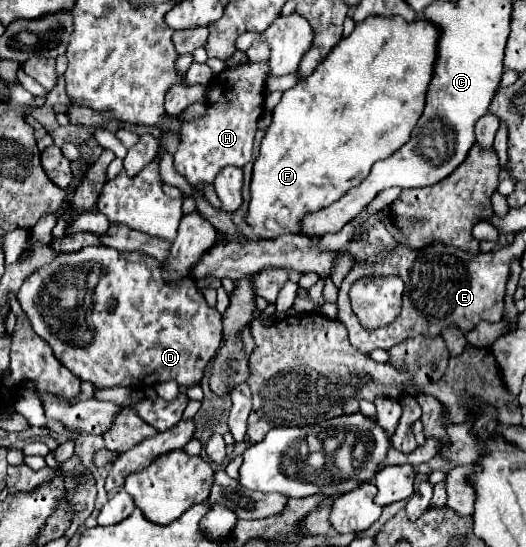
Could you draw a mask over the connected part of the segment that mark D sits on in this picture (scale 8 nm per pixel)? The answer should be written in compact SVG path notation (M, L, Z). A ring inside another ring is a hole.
M106 245L84 247L74 253L64 253L46 269L38 269L38 273L24 281L18 299L30 317L34 333L50 343L54 355L78 379L90 381L98 389L116 385L154 387L164 381L176 381L182 387L194 387L202 381L206 365L222 341L222 315L216 307L206 303L204 293L196 287L192 277L164 281L162 273L164 267L146 253L126 253ZM90 263L100 263L102 267L100 283L94 289L94 307L90 313L94 339L84 347L76 347L52 333L46 315L38 309L38 301L46 285L54 281L56 273L60 273L62 265L84 267Z

